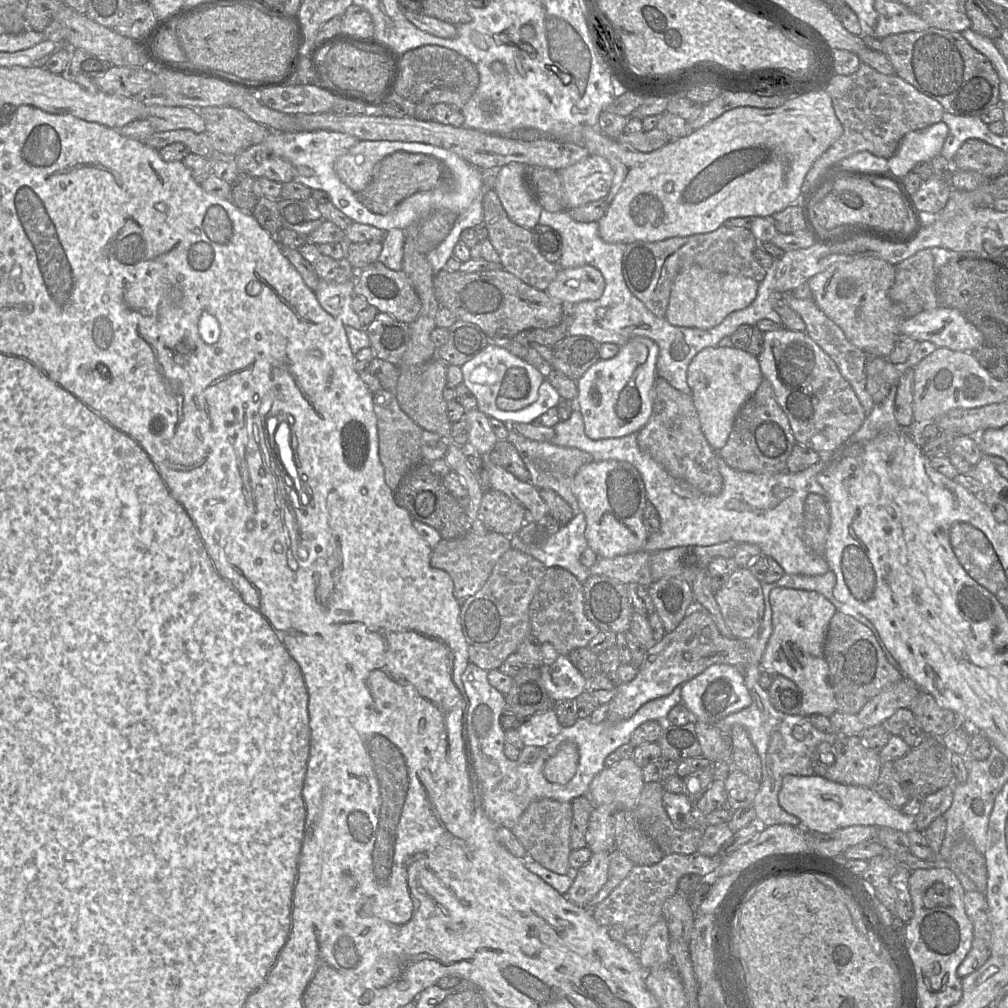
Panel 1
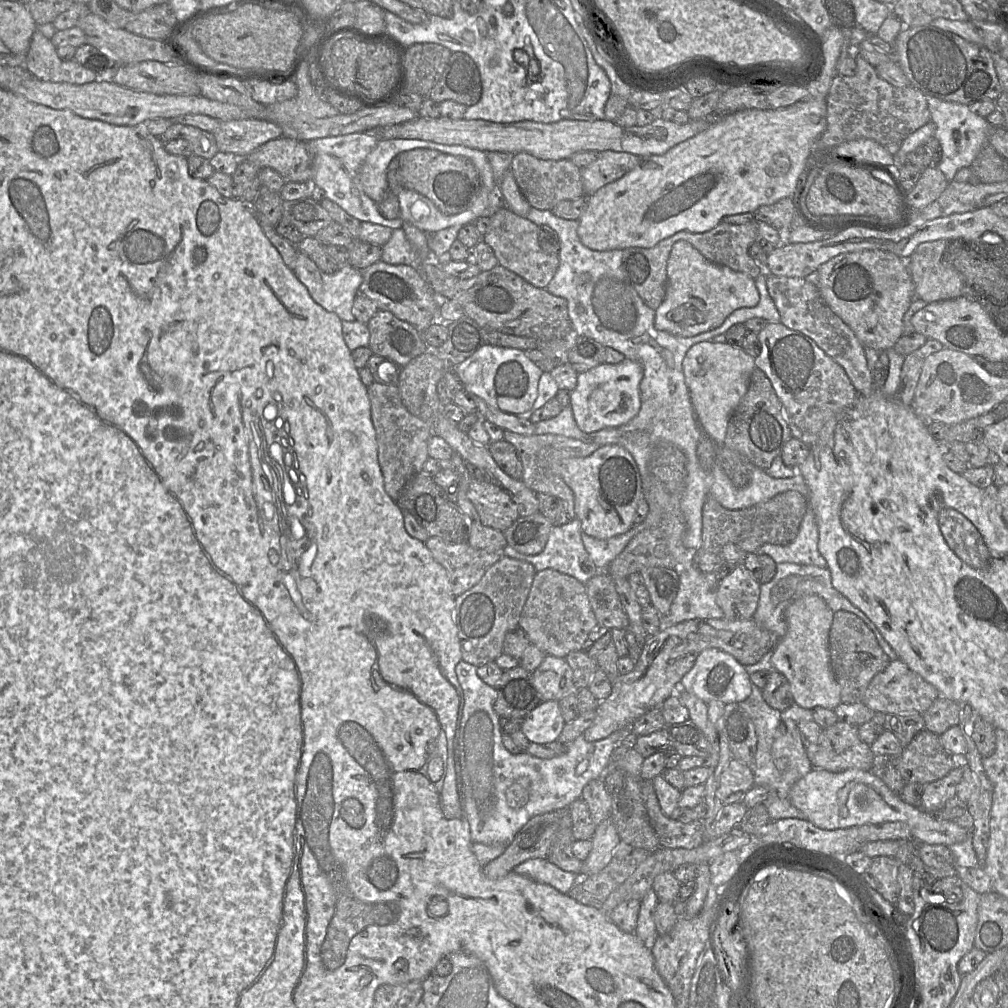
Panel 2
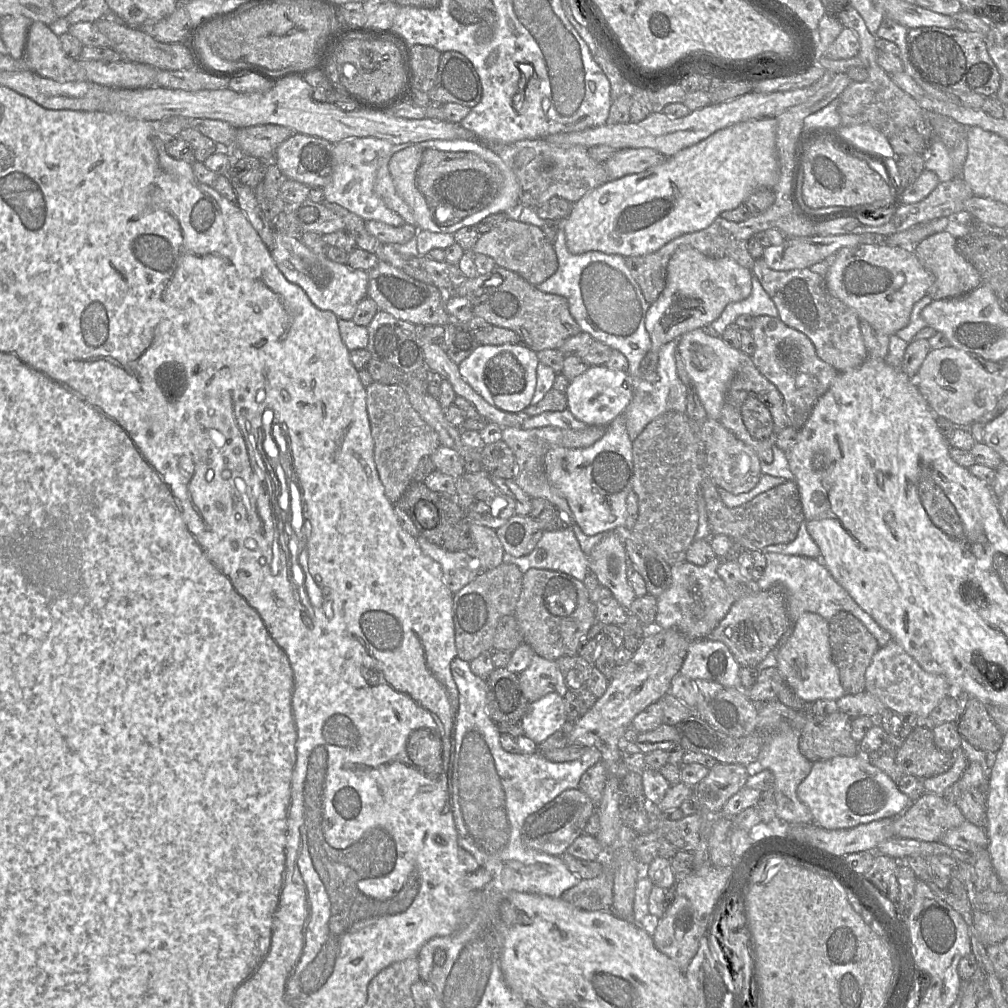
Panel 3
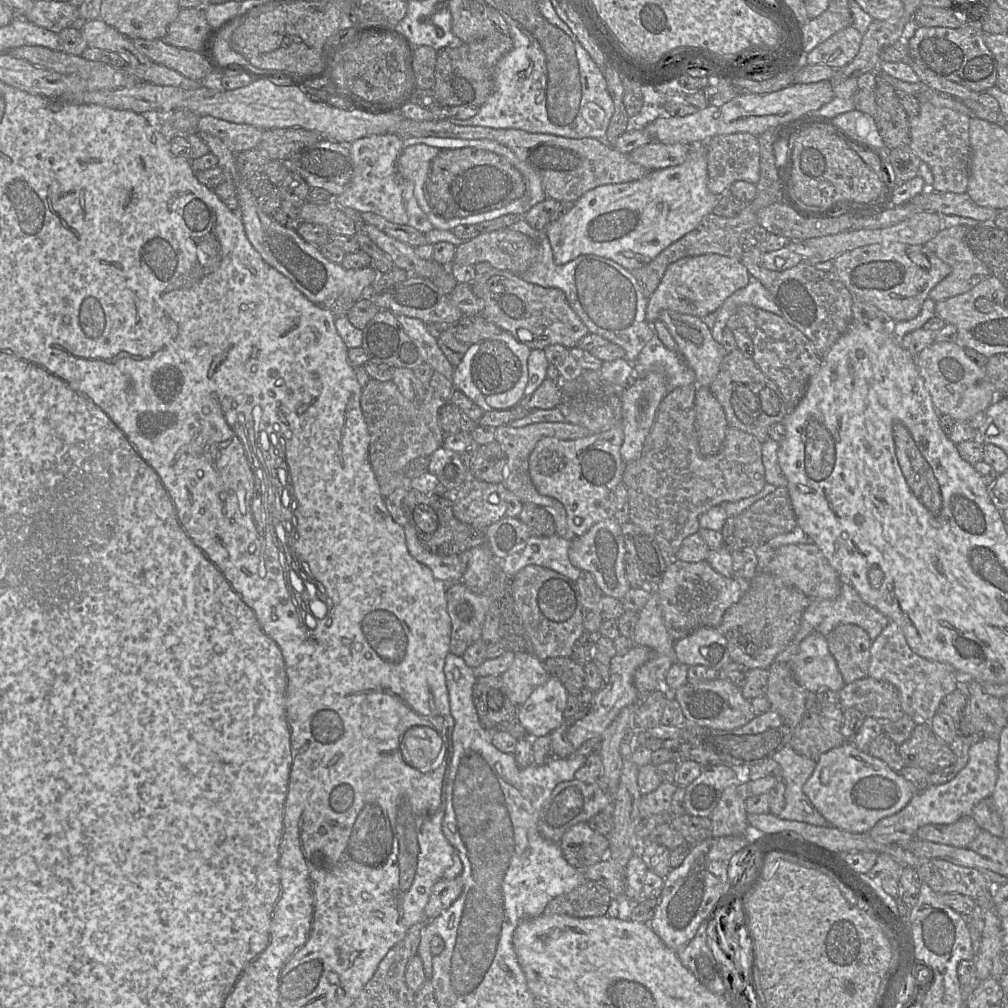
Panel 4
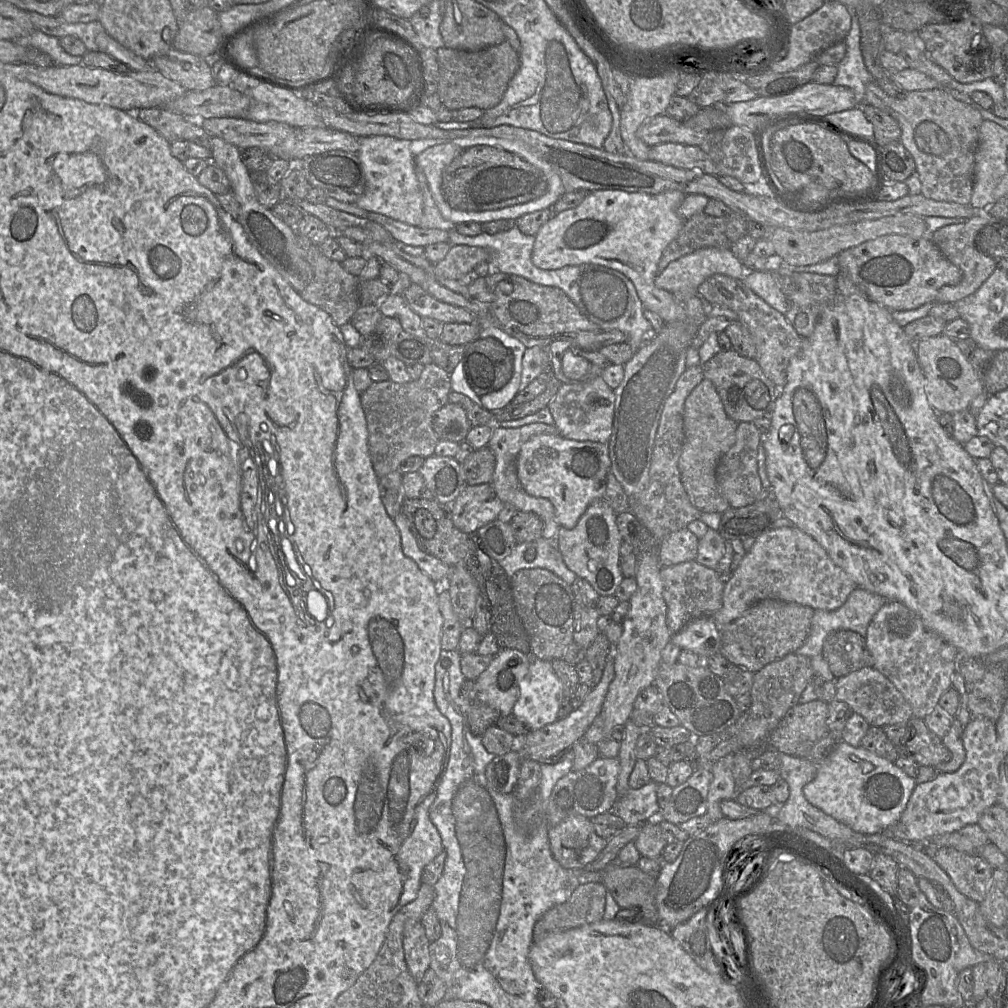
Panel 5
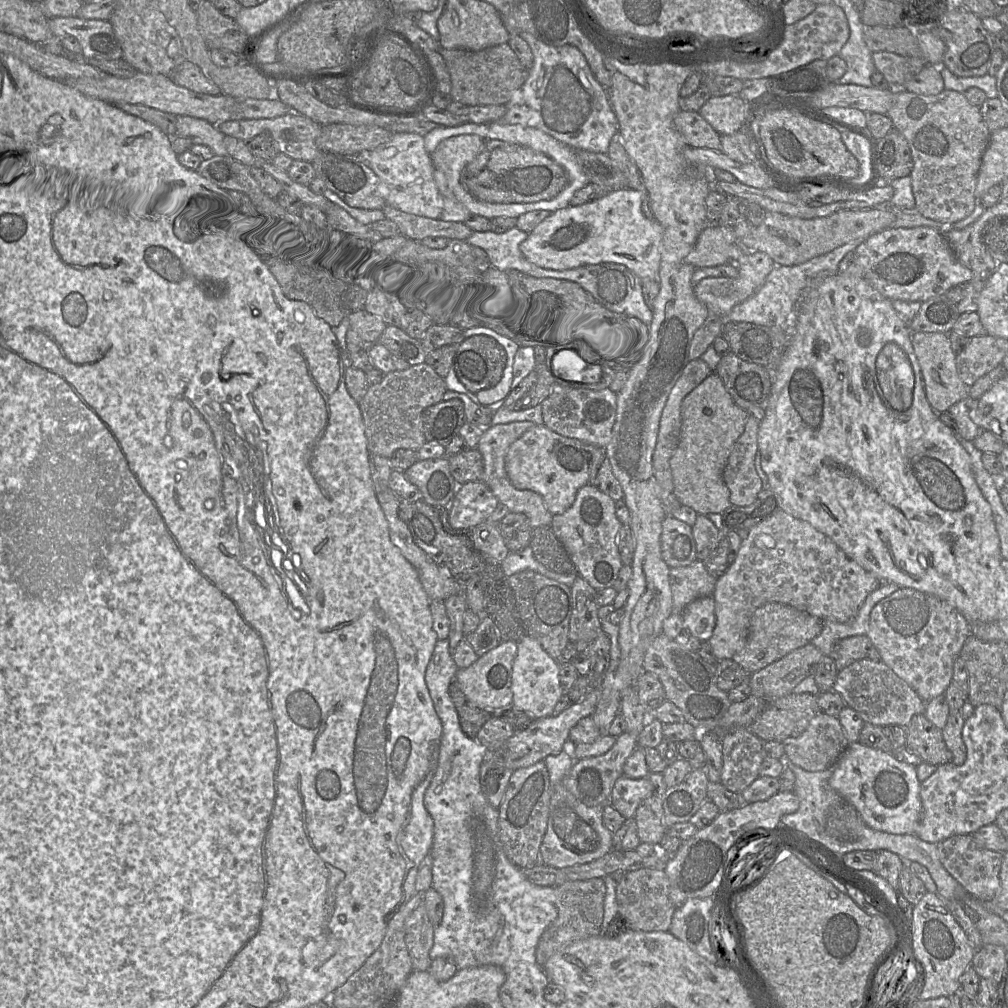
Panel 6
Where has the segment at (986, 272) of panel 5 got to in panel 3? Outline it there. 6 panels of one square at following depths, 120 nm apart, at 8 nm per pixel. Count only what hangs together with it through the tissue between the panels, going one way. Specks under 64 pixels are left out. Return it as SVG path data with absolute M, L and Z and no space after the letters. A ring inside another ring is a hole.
M943 231L925 238L913 247L920 263L934 277L934 282L927 291L927 295L933 300L957 298L982 285L979 272L957 252L956 240L951 232Z

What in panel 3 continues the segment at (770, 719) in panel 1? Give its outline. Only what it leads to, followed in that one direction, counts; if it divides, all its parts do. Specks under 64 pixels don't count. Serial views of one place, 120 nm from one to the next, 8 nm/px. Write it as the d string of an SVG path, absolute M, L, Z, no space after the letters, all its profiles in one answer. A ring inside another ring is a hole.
M764 552L764 554L767 563L761 578L757 581L757 589L764 591L778 586L786 594L789 627L780 638L778 647L781 648L784 645L785 639L793 633L798 618L805 612L819 614L827 621L830 621L838 612L846 611L865 625L880 647L885 646L892 640L891 634L854 601L850 594L833 578L821 560L772 552ZM781 724L774 730L766 730L764 744L759 753L757 770L768 769L774 775L774 793L776 799L776 817L790 824L812 823L813 815L809 808L797 796L797 787L812 769L810 762L799 749L800 733L788 724Z

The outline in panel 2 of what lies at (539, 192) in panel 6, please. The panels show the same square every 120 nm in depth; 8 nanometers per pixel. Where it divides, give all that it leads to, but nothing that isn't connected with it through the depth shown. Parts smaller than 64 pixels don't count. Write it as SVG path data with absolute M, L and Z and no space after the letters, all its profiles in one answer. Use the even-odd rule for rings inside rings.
M417 148L398 156L397 181L405 189L412 190L431 200L440 212L455 215L467 210L480 189L480 175L466 157L442 153L438 150Z

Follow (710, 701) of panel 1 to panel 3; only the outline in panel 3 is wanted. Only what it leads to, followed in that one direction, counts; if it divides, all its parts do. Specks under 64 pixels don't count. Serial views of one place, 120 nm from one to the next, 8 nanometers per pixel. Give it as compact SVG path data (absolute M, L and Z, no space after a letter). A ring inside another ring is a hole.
M702 638L691 640L680 674L691 680L715 682L724 688L741 688L740 668L723 642Z

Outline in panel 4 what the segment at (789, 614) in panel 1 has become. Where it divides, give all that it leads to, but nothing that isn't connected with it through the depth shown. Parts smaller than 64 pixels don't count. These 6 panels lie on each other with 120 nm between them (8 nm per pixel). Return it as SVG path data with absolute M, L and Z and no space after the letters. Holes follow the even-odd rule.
M819 632L808 635L800 642L798 652L791 658L789 664L796 681L808 692L816 693L821 688L839 692L845 685L837 663L829 650L827 636Z

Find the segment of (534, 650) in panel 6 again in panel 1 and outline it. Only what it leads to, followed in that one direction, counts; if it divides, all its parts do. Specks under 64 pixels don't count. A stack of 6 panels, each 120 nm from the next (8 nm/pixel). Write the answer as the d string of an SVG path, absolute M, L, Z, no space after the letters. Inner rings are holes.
M550 709L527 718L517 730L525 746L545 747L561 728L555 710Z

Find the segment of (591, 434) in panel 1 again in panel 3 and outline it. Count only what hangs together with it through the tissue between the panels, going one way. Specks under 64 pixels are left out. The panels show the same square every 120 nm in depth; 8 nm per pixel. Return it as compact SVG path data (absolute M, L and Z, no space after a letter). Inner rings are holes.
M605 365L592 366L570 381L565 394L568 401L567 408L576 419L587 426L607 426L630 404L631 379L625 371L613 370Z

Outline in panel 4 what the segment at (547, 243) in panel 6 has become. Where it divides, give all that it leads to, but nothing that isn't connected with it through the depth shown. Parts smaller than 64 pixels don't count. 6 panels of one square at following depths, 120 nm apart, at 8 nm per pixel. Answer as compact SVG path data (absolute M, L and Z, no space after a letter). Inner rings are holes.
M692 143L685 144L690 145L690 152L687 160L678 166L668 167L665 169L657 169L650 171L645 177L634 180L630 182L620 183L620 184L607 184L598 186L584 195L582 195L576 202L573 208L566 213L563 217L555 221L554 223L549 223L545 229L545 233L550 242L553 259L557 265L564 265L570 261L578 258L581 255L596 255L616 262L623 268L631 271L636 268L640 268L649 262L651 262L655 257L657 257L663 250L669 247L674 242L681 239L684 235L694 230L702 218L709 213L712 213L715 206L717 205L721 196L713 194L708 189L708 165L707 165L707 147L702 143ZM663 310L660 313L659 319L666 324L677 344L679 354L694 371L695 383L698 387L707 387L710 389L711 384L720 371L724 352L721 345L713 339L711 329L703 318L690 314L682 314L673 310Z

